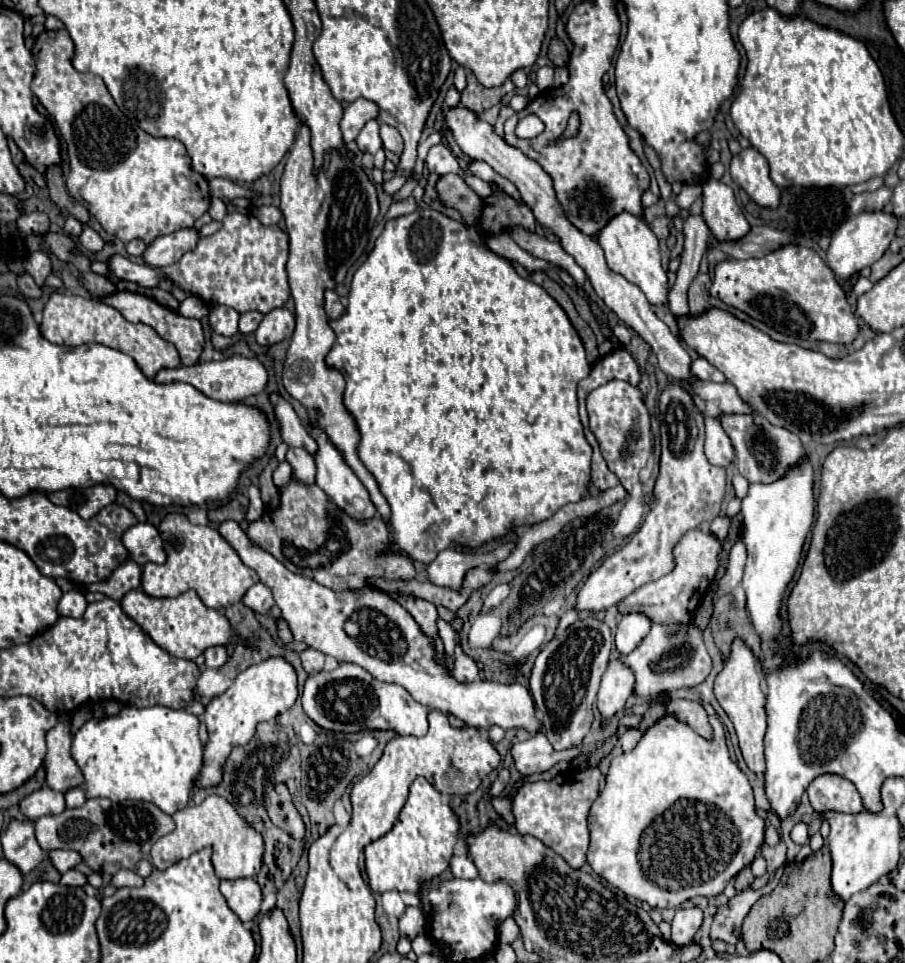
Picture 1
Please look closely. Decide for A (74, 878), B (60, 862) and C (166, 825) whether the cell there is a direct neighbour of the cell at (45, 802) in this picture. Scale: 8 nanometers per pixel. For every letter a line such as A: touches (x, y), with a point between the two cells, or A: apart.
A: apart
B: apart
C: touches (50, 815)

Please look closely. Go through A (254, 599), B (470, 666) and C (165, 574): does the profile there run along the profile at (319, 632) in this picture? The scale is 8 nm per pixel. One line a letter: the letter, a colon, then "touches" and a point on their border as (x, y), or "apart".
A: touches (269, 589)
B: touches (461, 680)
C: touches (237, 553)

